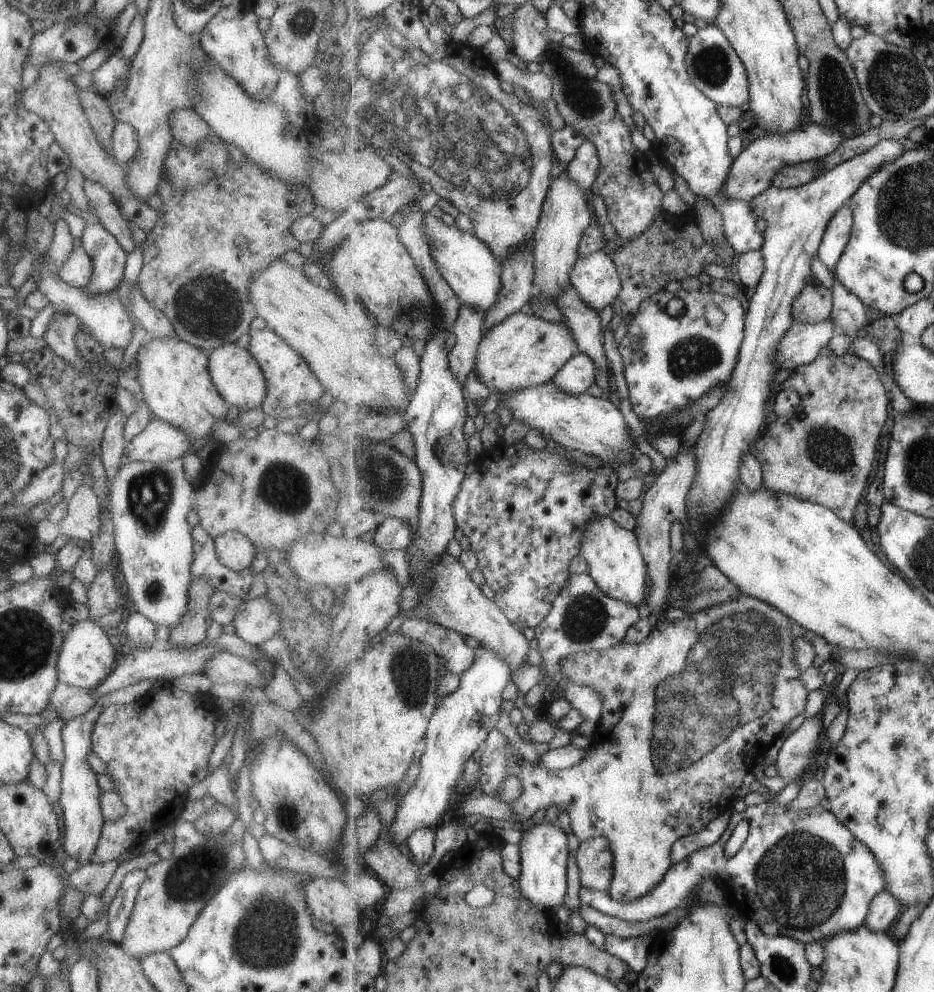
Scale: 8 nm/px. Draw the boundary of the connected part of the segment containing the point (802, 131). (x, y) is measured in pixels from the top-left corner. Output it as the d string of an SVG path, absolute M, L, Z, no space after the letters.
M812 121L786 135L771 134L759 137L741 150L737 158L734 159L731 172L729 172L729 180L725 185L725 194L735 200L750 202L761 192L773 188L773 180L781 168L792 164L801 164L801 162L823 160L829 154L833 154L843 140L845 140L845 136L841 132L835 132L821 124L813 124Z

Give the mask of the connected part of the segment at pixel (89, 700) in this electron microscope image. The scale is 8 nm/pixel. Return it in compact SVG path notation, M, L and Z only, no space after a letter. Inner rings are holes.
M61 682L49 694L48 703L53 706L57 717L64 721L85 714L96 704L95 699L85 689Z

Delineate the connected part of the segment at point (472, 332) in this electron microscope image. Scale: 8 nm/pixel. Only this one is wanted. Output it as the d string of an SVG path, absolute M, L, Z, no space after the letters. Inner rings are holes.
M462 304L458 321L455 322L456 343L450 350L450 366L459 382L465 384L474 372L479 345L484 337L486 314Z

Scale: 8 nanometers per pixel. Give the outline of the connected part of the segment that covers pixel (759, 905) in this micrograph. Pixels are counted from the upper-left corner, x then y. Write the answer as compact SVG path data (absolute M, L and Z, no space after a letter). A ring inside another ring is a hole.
M767 801L742 812L734 811L725 834L715 844L674 864L663 882L638 901L617 902L607 890L589 890L585 886L580 888L579 898L582 905L594 906L613 918L649 922L679 907L693 906L705 880L719 885L726 902L735 906L740 915L756 922L763 934L793 937L803 944L821 943L825 938L866 924L871 901L887 886L887 874L879 858L833 811L821 805L795 810ZM743 820L749 824L748 837L739 851L727 858L723 847Z

